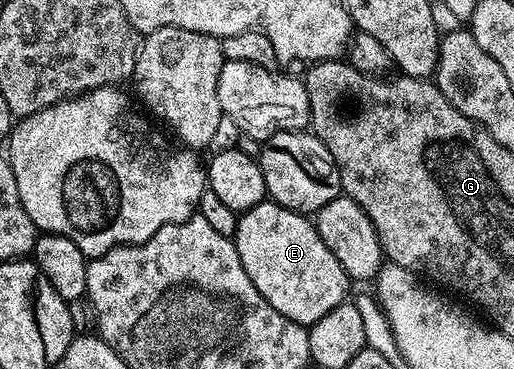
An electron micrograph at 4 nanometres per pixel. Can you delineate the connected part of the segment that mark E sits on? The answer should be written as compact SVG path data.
M264 201L239 215L233 238L241 265L245 265L249 281L257 285L257 293L277 313L289 317L289 321L304 325L316 323L348 298L345 269L333 257L329 245L321 241L319 230L306 214L290 211L274 201Z

